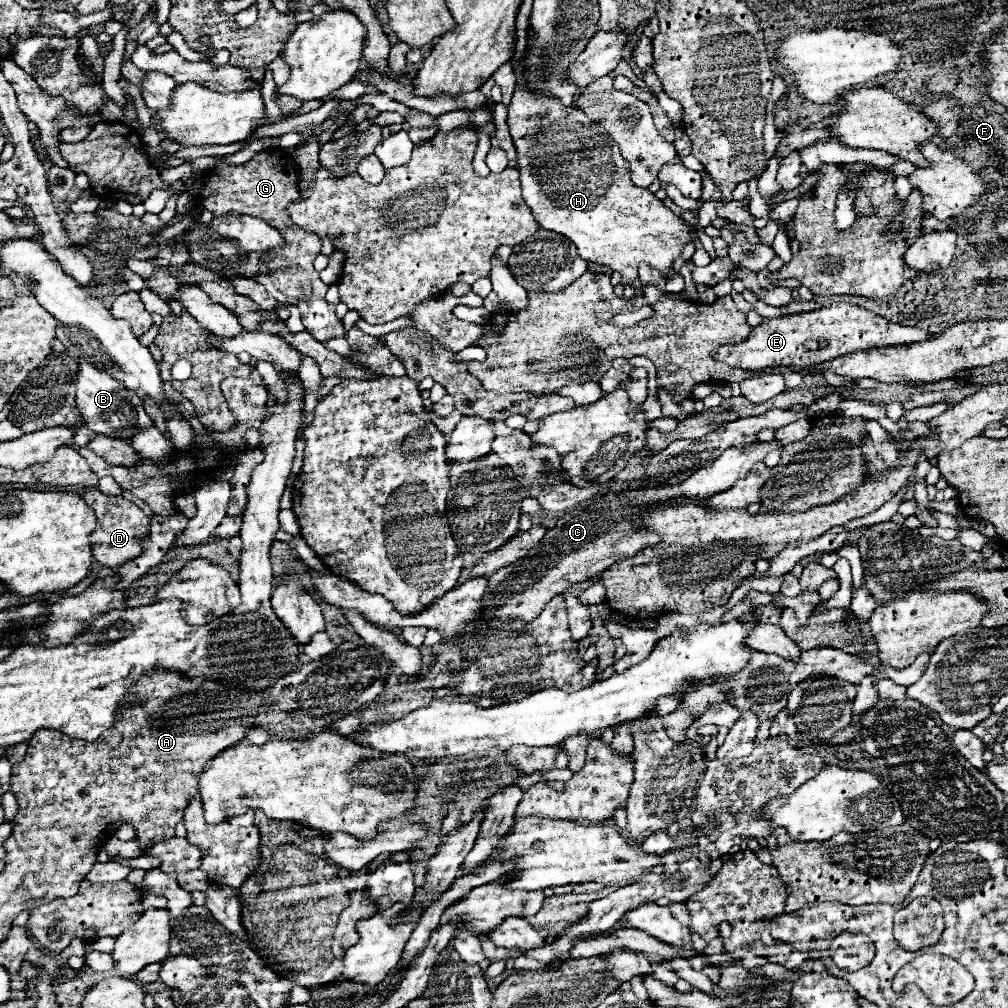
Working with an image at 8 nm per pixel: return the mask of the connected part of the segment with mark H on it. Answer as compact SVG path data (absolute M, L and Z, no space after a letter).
M528 28L526 48L514 68L518 80L516 90L508 104L508 128L518 152L518 170L526 204L534 212L540 228L572 240L584 260L620 272L622 286L630 286L638 278L640 264L648 264L662 276L668 276L672 262L682 254L684 246L698 244L694 232L662 200L646 188L634 186L628 164L620 158L616 142L608 138L602 126L586 118L582 130L562 128L562 124L568 124L566 106L554 96L528 88L524 78L528 70L526 54L532 50L534 42L536 34Z

